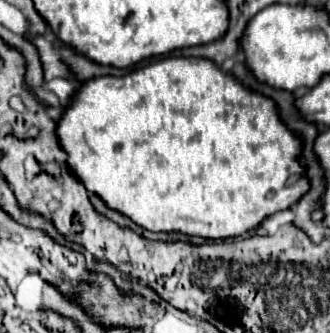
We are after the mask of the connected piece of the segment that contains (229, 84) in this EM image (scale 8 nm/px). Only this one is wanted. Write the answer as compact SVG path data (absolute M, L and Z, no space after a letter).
M168 57L156 63L150 63L146 67L134 69L128 75L120 75L120 77L108 75L108 77L96 77L96 79L80 83L78 91L70 97L70 103L58 117L54 133L58 137L60 149L68 155L70 173L78 181L82 181L86 191L100 197L106 203L106 207L130 217L136 225L148 231L164 231L164 233L178 231L178 233L184 233L190 237L202 237L202 239L238 237L252 231L268 215L294 205L294 201L298 201L298 197L302 197L302 193L306 193L306 189L310 187L308 179L304 177L304 169L296 161L302 149L302 141L294 137L294 133L286 129L286 125L280 121L276 113L276 105L270 99L242 87L238 79L220 71L216 65L210 65L210 61L202 61L196 57Z

